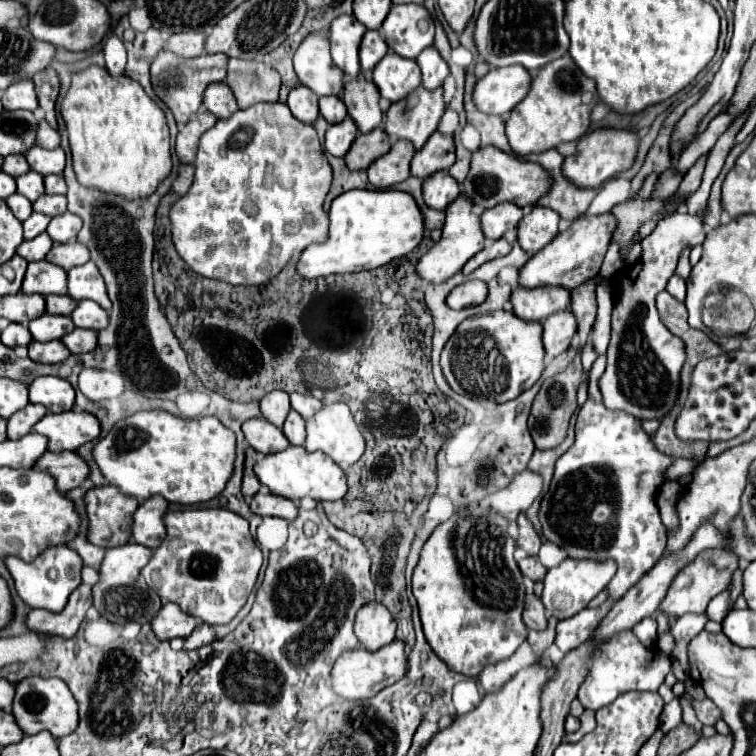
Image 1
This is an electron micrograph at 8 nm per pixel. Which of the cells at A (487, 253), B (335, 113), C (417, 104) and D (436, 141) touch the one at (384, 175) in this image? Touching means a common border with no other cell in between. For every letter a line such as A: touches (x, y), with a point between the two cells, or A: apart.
A: apart
B: apart
C: touches (407, 140)
D: touches (410, 163)

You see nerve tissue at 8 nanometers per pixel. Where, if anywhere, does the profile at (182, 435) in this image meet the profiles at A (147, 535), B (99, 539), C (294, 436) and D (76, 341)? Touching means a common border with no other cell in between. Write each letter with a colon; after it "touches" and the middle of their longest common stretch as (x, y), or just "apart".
A: touches (158, 495)
B: touches (124, 493)
C: apart
D: apart

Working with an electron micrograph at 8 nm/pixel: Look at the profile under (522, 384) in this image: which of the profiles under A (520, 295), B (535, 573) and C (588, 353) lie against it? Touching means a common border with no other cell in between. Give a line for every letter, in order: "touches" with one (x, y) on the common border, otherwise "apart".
A: touches (524, 319)
B: apart
C: apart

